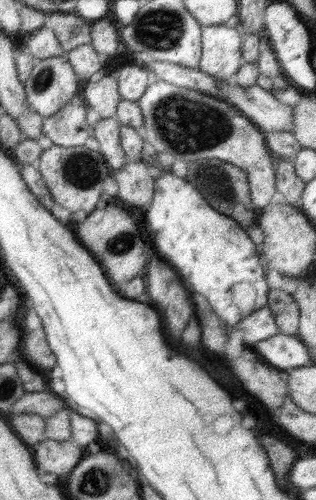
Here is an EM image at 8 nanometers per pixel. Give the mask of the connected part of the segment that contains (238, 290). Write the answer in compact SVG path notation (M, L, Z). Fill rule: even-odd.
M161 170L155 178L153 200L145 208L143 218L155 252L173 266L195 296L205 296L209 308L229 328L267 306L267 272L255 244L233 218L211 208L189 180L171 174L171 170Z

